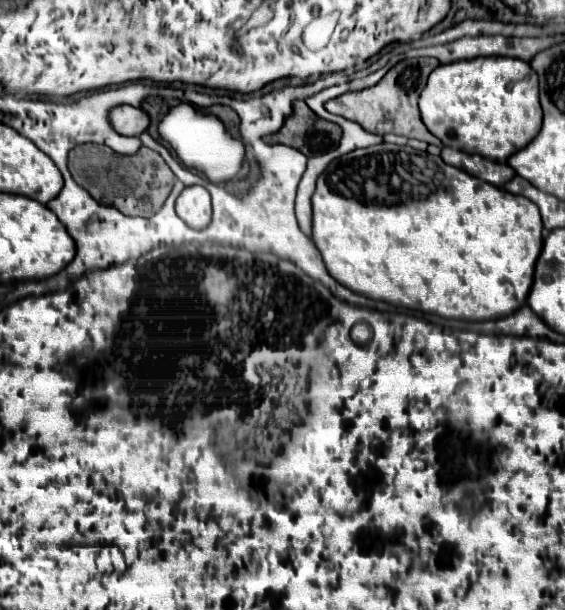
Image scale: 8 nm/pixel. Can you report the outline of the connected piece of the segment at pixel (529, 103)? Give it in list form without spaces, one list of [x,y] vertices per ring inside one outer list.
[[[482,56],[472,60],[456,60],[440,64],[428,76],[428,82],[418,98],[418,108],[424,126],[442,140],[444,146],[464,150],[470,154],[484,154],[486,158],[506,162],[516,150],[522,150],[540,130],[542,114],[538,102],[538,78],[528,62],[510,56]]]

